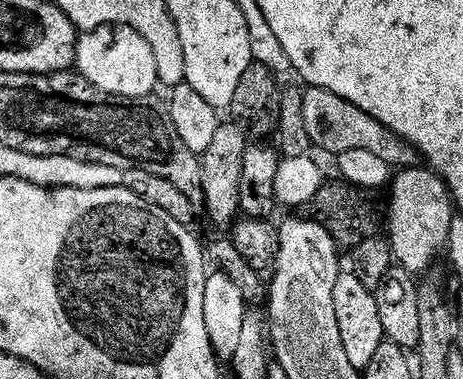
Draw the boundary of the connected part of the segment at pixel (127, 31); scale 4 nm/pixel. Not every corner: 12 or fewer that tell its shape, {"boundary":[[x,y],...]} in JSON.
{"boundary":[[123,24],[79,39],[78,70],[127,98],[162,74],[151,44]]}

